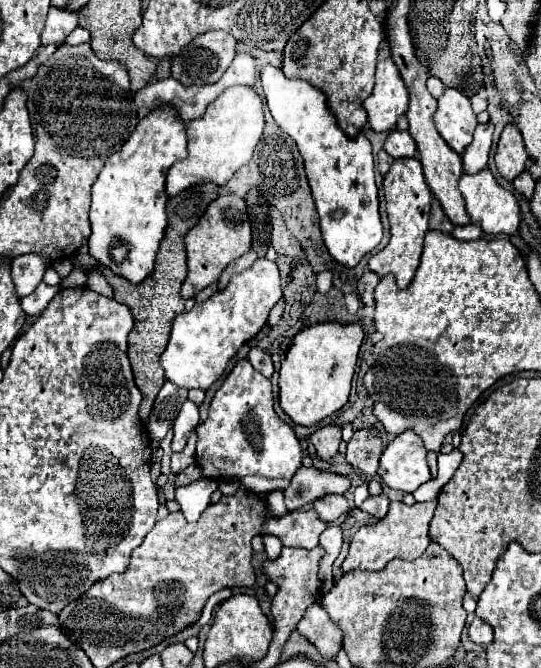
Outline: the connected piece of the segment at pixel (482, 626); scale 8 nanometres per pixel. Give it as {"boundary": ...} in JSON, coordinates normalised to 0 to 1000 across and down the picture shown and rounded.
{"boundary":[[[876,925],[876,928],[872,928],[872,934],[869,934],[869,940],[865,940],[865,949],[869,949],[869,958],[872,958],[872,961],[891,964],[891,967],[902,967],[906,958],[913,955],[913,952],[909,952],[909,937],[898,934],[898,931],[887,928],[887,925]]]}

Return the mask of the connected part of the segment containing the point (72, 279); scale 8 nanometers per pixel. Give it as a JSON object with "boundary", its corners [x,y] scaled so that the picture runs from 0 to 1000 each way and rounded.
{"boundary":[[[137,398],[133,410],[115,419],[115,431],[122,431],[122,428],[126,431],[129,428],[152,428],[152,425],[159,425],[159,416],[163,416],[163,407],[152,404],[152,401],[144,401],[144,398]]]}

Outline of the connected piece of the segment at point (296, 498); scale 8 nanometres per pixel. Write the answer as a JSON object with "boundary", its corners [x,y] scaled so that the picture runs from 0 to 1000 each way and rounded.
{"boundary":[[[555,698],[536,728],[525,734],[529,760],[551,763],[573,757],[580,749],[603,740],[636,740],[647,731],[647,725],[651,725],[647,713]]]}

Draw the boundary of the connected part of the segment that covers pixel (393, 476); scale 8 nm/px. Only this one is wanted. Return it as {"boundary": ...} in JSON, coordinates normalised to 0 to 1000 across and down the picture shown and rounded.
{"boundary":[[[758,644],[736,650],[706,677],[699,713],[706,716],[706,725],[743,737],[765,737],[791,722],[795,701],[780,656]]]}

